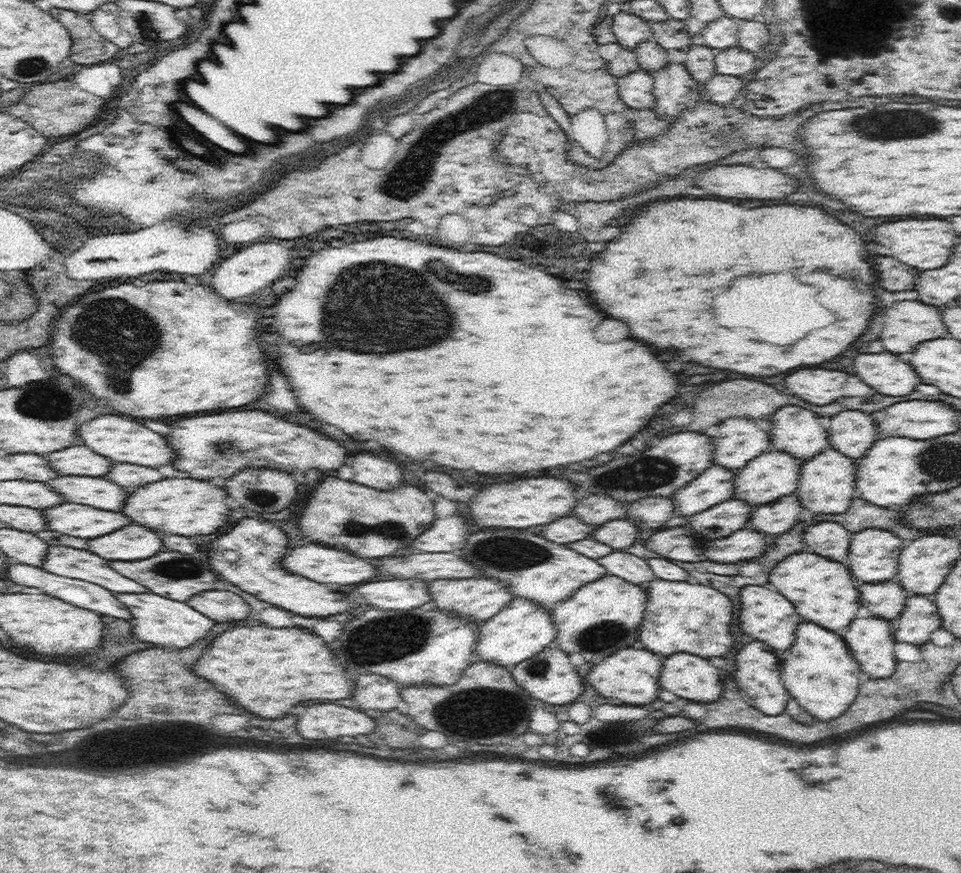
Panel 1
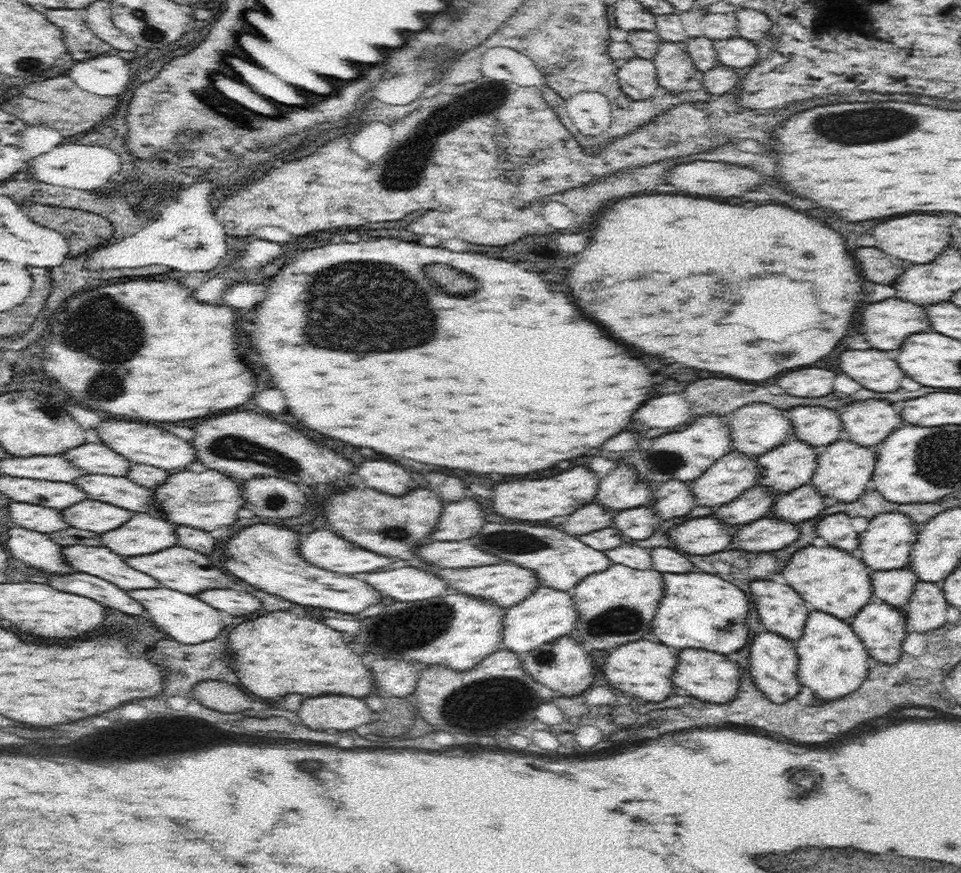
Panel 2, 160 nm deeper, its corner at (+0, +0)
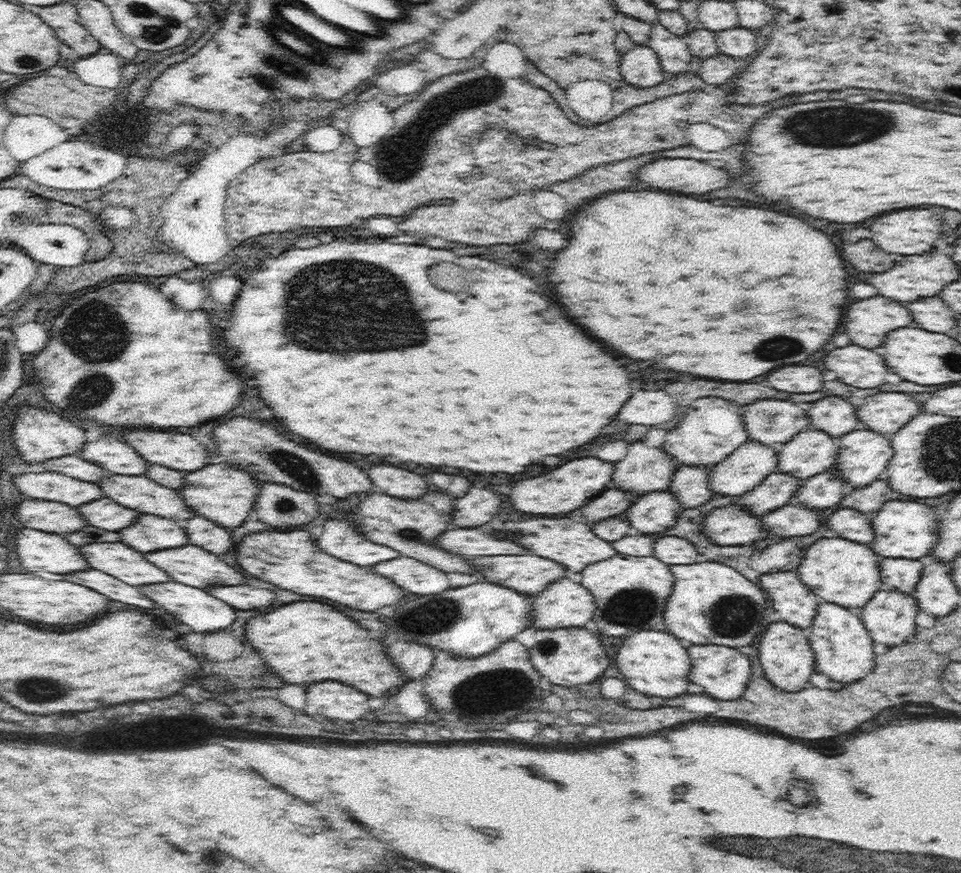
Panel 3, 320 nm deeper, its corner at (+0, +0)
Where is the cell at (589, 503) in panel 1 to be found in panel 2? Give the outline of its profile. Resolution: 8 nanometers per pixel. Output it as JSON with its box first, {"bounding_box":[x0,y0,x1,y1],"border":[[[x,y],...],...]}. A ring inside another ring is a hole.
{"bounding_box":[595,464,656,511],"border":[[[620,464],[606,474],[598,484],[595,502],[612,511],[648,505],[656,484],[638,479],[632,466]]]}

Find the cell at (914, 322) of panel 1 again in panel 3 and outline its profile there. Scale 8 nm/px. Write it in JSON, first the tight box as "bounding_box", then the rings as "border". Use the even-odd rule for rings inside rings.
{"bounding_box":[844,296,910,348],"border":[[[872,296],[854,302],[844,318],[844,326],[852,338],[852,344],[864,348],[880,346],[890,330],[908,324],[910,324],[908,308],[894,300],[886,300],[884,296]]]}

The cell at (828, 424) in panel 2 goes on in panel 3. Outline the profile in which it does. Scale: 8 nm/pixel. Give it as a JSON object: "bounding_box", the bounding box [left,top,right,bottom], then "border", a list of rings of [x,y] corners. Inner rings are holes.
{"bounding_box":[810,396,860,439],"border":[[[827,396],[810,403],[810,428],[822,430],[835,439],[860,428],[856,405],[840,396]]]}

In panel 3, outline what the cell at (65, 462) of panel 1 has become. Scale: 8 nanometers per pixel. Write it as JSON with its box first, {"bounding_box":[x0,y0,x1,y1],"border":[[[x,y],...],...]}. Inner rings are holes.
{"bounding_box":[82,436,146,474],"border":[[[102,436],[96,442],[88,442],[82,450],[82,458],[86,458],[88,462],[96,462],[104,470],[110,470],[114,474],[146,474],[146,460],[140,458],[130,444],[124,444],[124,440],[118,438]]]}

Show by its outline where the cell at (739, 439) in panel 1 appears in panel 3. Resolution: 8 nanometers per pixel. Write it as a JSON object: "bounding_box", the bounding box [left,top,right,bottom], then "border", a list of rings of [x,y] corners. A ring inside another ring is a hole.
{"bounding_box":[742,400,810,446],"border":[[[756,400],[743,407],[742,421],[748,431],[748,440],[764,445],[779,446],[792,440],[796,434],[807,431],[810,427],[808,417],[810,403],[794,403],[790,400]]]}

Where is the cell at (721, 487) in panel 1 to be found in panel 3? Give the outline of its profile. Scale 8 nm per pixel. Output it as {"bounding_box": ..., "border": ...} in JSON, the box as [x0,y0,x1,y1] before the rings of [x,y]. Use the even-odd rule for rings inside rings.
{"bounding_box":[708,441,778,495],"border":[[[746,441],[726,460],[709,470],[708,487],[713,495],[741,495],[756,488],[769,474],[778,471],[777,447]]]}

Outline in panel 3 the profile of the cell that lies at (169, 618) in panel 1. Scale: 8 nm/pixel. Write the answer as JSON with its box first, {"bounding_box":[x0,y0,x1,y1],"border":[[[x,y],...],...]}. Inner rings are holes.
{"bounding_box":[142,582,236,632],"border":[[[162,582],[162,584],[146,584],[142,586],[144,594],[154,600],[158,606],[162,606],[164,610],[172,612],[180,622],[188,624],[194,632],[216,632],[228,628],[236,619],[234,608],[228,606],[226,602],[210,596],[208,592],[204,592],[202,588],[192,588],[180,582]]]}

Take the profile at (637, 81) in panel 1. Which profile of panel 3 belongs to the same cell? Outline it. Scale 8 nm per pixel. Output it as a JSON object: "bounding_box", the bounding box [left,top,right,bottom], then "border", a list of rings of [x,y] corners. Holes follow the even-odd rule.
{"bounding_box":[619,46,668,87],"border":[[[635,46],[630,52],[621,55],[619,69],[624,81],[634,87],[651,87],[668,77],[658,55],[650,46]]]}

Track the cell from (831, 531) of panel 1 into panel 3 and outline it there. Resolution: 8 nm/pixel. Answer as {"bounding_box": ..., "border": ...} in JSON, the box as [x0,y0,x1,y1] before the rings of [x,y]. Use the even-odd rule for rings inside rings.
{"bounding_box":[827,508,874,544],"border":[[[843,508],[837,511],[829,511],[827,520],[828,529],[834,530],[838,537],[870,544],[874,540],[872,523],[864,513],[856,509]]]}

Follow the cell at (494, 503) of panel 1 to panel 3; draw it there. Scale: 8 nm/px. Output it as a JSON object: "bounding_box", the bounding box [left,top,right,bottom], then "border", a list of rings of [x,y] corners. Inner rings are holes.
{"bounding_box":[510,458,614,516],"border":[[[578,458],[570,460],[558,468],[554,468],[548,474],[542,474],[538,478],[528,478],[518,482],[512,488],[510,500],[512,506],[520,512],[530,512],[530,514],[554,516],[555,514],[564,514],[570,510],[576,510],[592,499],[595,499],[606,489],[612,487],[612,474],[614,474],[614,464],[604,462],[600,458]]]}

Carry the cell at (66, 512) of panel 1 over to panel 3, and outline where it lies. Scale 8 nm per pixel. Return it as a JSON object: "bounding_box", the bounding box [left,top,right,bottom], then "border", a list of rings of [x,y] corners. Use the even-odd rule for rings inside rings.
{"bounding_box":[80,498,138,530],"border":[[[100,498],[94,502],[82,504],[80,512],[92,526],[98,526],[104,530],[122,530],[122,528],[134,524],[138,518],[136,510],[124,508],[116,502],[112,502],[110,498]]]}

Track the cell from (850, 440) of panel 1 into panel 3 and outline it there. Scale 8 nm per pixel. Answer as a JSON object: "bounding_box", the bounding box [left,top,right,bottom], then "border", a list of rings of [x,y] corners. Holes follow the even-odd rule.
{"bounding_box":[856,392,922,436],"border":[[[877,392],[863,399],[856,408],[856,417],[860,428],[870,429],[876,433],[890,436],[914,416],[922,413],[922,403],[916,400],[916,394],[906,392]]]}

